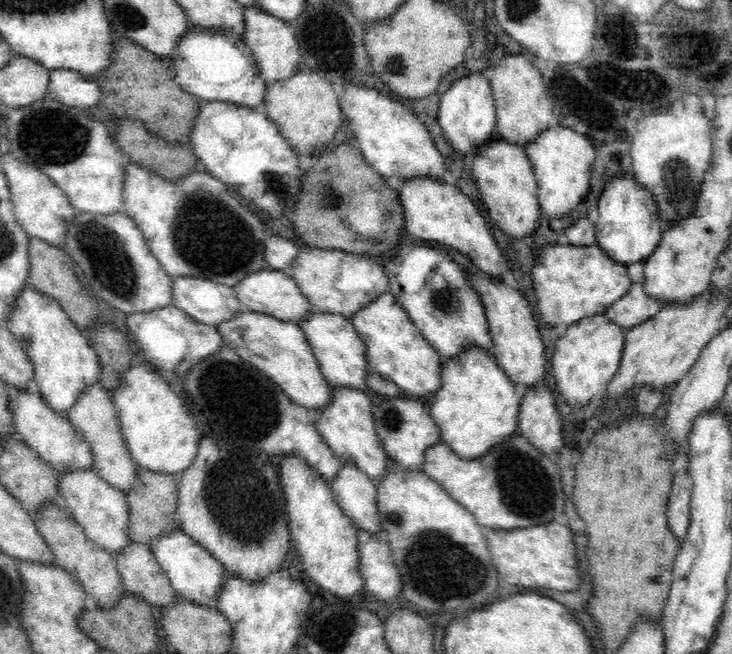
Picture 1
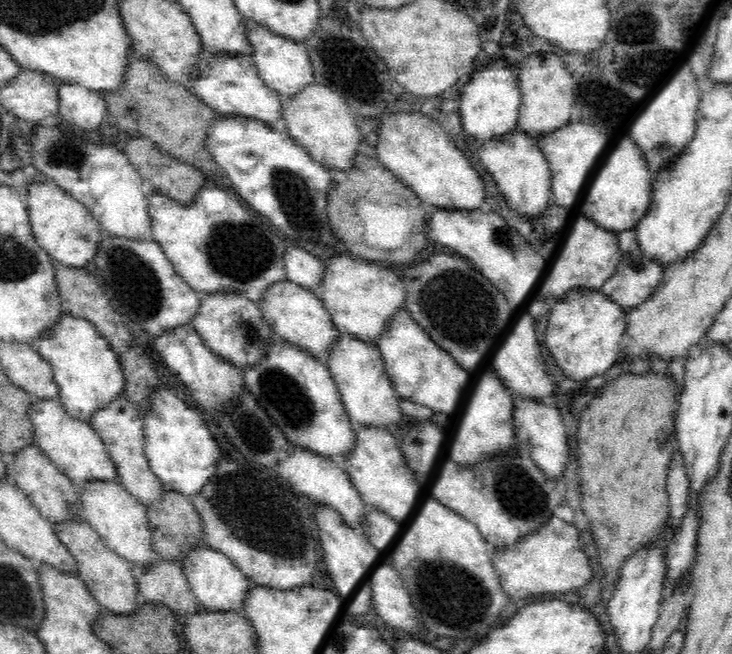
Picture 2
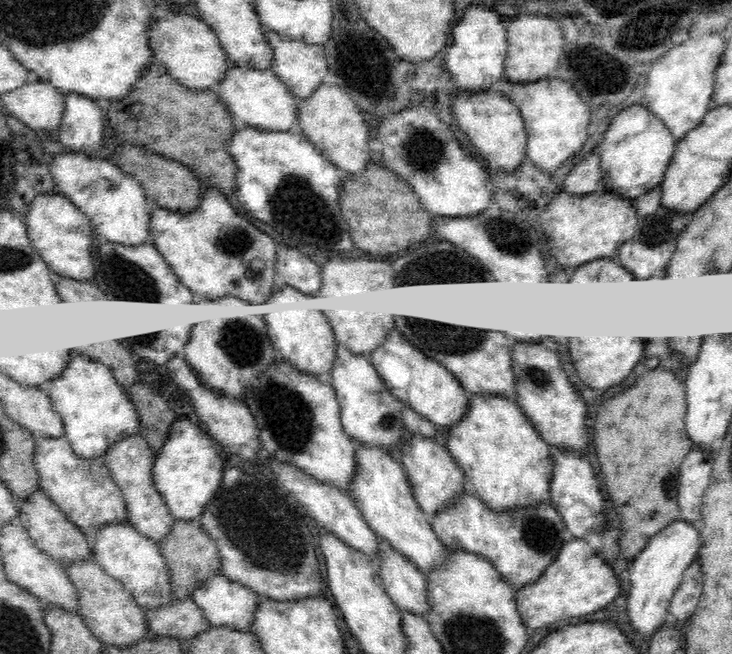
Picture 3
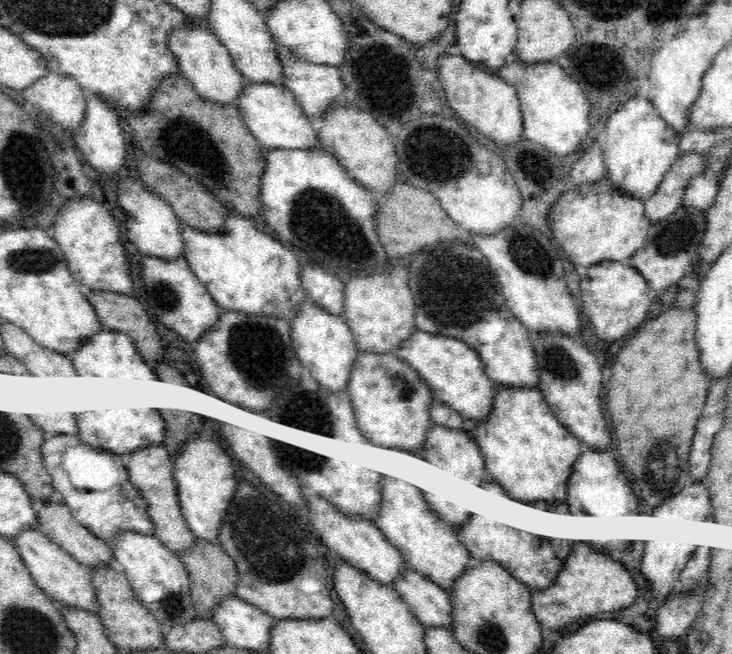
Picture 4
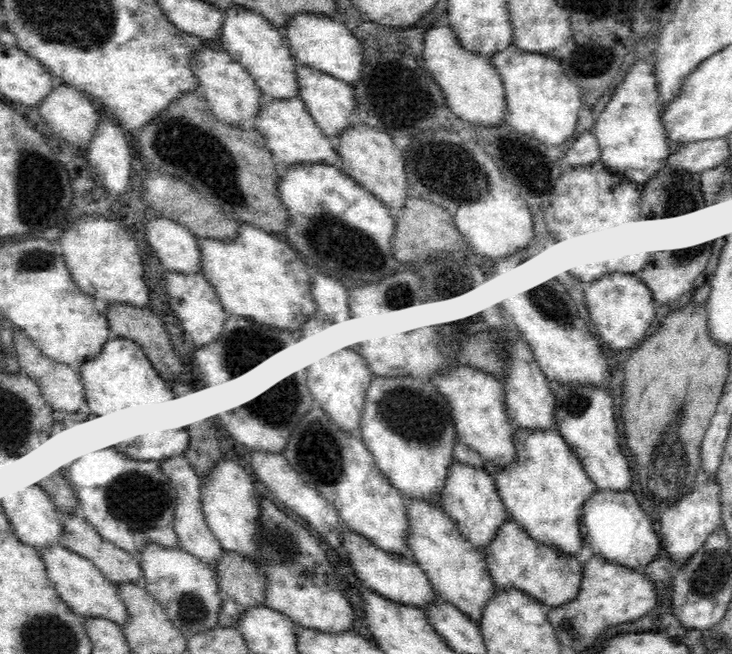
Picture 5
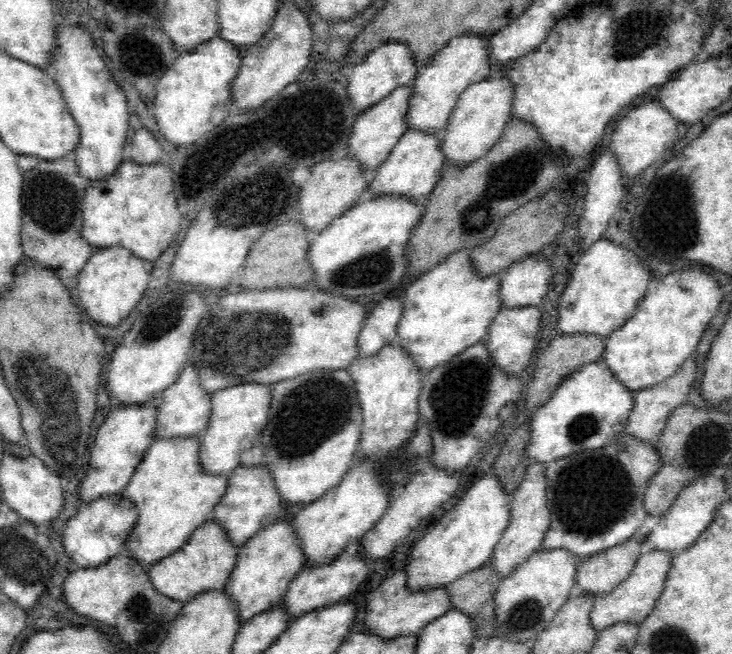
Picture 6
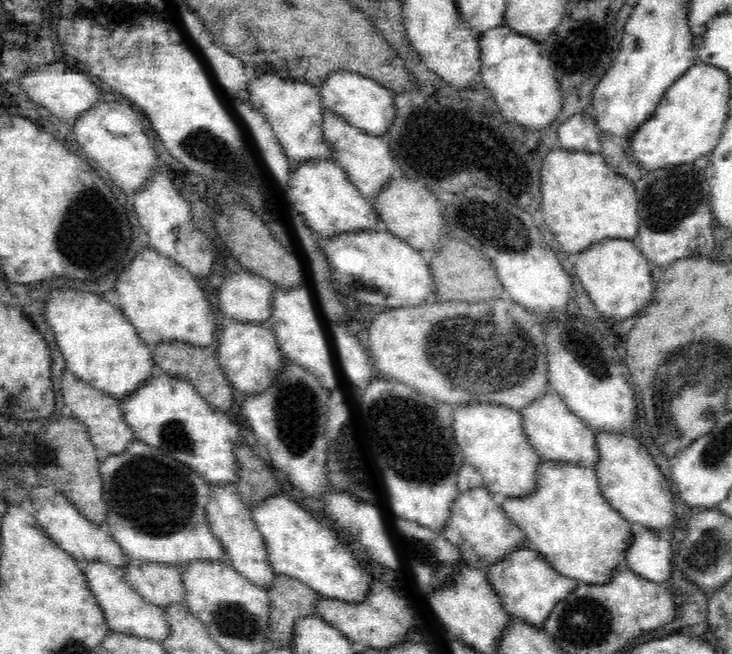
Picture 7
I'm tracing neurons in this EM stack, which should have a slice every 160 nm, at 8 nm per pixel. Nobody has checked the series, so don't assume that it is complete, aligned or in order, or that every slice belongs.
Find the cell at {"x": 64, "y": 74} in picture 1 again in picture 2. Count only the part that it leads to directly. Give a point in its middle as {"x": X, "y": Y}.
{"x": 78, "y": 106}

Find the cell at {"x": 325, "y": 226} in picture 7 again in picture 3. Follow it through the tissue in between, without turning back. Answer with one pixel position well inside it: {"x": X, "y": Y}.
{"x": 257, "y": 99}

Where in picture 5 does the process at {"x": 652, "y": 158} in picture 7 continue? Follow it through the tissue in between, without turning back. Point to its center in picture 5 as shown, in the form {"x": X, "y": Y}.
{"x": 722, "y": 93}

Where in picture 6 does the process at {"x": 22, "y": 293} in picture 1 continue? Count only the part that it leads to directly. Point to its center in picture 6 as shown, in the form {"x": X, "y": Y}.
{"x": 592, "y": 405}

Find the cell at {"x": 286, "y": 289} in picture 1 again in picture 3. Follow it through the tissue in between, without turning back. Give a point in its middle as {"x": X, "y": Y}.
{"x": 298, "y": 330}

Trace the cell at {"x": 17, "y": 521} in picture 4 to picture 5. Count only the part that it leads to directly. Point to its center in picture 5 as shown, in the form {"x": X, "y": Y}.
{"x": 35, "y": 521}

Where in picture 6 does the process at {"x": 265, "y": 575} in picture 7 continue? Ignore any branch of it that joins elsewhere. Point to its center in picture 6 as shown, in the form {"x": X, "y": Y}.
{"x": 530, "y": 520}

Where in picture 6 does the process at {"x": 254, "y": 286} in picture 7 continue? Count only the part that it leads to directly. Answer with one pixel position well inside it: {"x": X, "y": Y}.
{"x": 523, "y": 284}

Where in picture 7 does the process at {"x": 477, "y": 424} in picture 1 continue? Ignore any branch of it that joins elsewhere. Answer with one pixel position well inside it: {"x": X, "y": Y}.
{"x": 564, "y": 519}

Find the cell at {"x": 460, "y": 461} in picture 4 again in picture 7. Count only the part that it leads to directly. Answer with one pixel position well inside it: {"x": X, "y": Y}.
{"x": 476, "y": 525}

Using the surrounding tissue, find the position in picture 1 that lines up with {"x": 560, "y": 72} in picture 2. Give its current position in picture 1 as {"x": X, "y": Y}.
{"x": 536, "y": 61}

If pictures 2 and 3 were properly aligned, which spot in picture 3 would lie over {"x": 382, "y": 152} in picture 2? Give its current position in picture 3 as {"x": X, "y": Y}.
{"x": 371, "y": 136}

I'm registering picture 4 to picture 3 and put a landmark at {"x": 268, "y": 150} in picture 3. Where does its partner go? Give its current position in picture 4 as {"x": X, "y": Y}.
{"x": 269, "y": 153}

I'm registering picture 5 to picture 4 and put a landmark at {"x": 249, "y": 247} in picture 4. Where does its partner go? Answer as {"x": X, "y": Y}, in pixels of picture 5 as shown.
{"x": 243, "y": 241}

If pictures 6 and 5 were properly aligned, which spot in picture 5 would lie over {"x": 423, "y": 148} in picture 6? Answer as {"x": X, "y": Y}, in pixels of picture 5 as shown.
{"x": 304, "y": 138}

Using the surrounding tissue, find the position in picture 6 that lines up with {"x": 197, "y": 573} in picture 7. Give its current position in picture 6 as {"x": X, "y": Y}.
{"x": 544, "y": 577}

